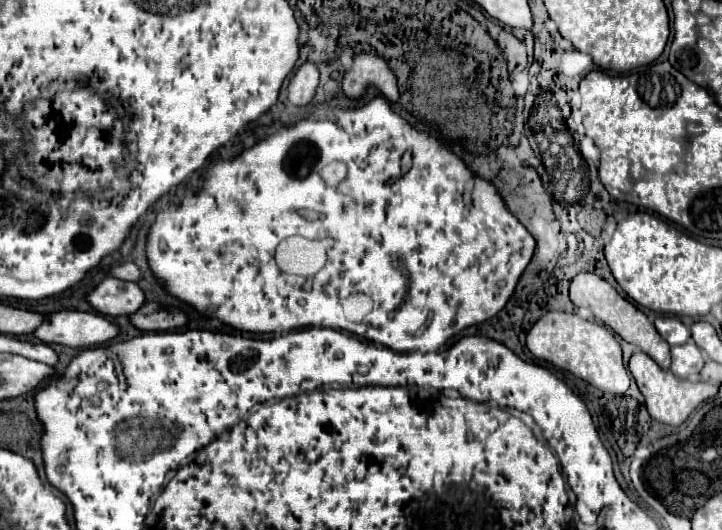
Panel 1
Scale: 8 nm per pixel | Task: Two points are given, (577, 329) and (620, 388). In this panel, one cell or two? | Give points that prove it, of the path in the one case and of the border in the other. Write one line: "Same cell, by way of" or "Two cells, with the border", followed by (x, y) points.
Same cell, by way of (589, 341)

